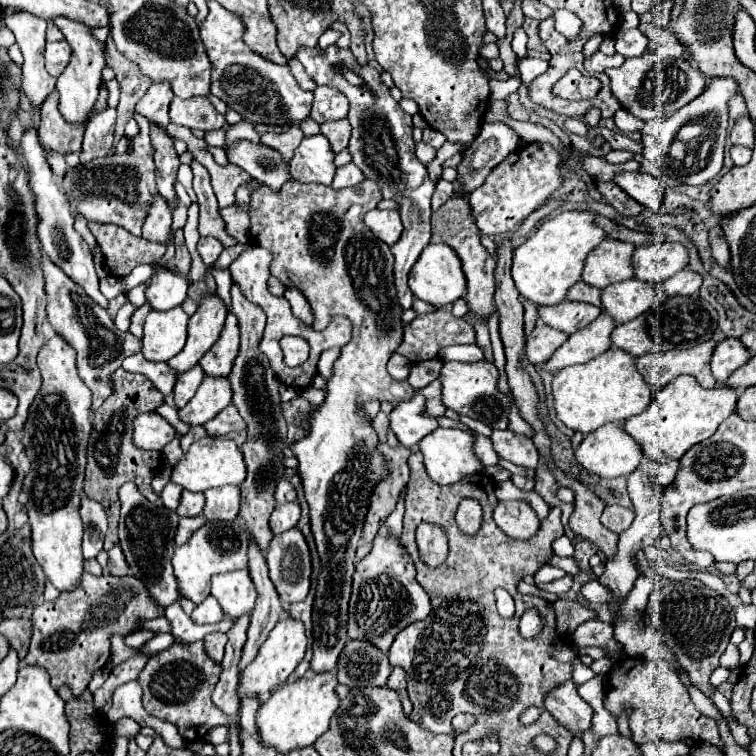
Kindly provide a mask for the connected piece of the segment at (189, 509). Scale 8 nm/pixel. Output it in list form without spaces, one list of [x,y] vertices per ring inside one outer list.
[[[182,491],[182,501],[176,509],[180,517],[196,517],[204,509],[204,495],[202,493],[192,493],[192,491]]]

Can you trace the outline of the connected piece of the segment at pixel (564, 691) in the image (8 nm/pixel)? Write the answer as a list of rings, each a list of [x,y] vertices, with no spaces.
[[[566,681],[552,689],[546,695],[546,709],[560,721],[564,727],[570,727],[576,731],[576,735],[582,735],[584,729],[590,727],[592,709],[588,703],[582,701],[582,697],[576,691],[576,685],[572,681]]]

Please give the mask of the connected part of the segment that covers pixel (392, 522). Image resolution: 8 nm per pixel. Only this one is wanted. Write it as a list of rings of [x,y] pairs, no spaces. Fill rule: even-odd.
[[[404,491],[400,493],[396,509],[386,519],[386,527],[388,527],[386,531],[390,531],[392,535],[400,535],[400,531],[402,531],[402,515],[404,515]]]

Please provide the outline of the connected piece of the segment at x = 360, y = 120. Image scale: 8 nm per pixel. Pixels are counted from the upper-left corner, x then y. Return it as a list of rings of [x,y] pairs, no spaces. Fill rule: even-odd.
[[[336,45],[328,49],[320,47],[300,47],[294,55],[306,69],[306,73],[316,81],[316,85],[328,85],[342,91],[350,101],[348,121],[352,125],[350,153],[352,161],[362,169],[366,179],[378,183],[384,199],[392,199],[400,205],[402,217],[402,237],[390,247],[396,263],[394,263],[394,283],[398,291],[400,305],[404,309],[412,307],[414,295],[408,287],[408,273],[412,265],[418,261],[422,249],[430,243],[430,199],[434,193],[434,183],[428,177],[426,165],[416,157],[416,145],[412,139],[412,117],[404,113],[388,93],[388,87],[380,79],[380,71],[370,65],[356,63],[350,49],[340,49]]]

